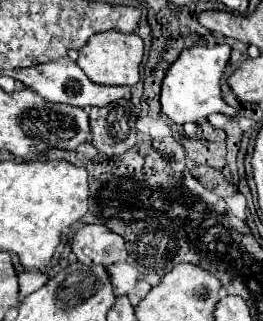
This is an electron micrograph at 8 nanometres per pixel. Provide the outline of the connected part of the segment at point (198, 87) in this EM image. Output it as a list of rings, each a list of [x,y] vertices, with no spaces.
[[[216,45],[212,49],[192,47],[182,51],[180,59],[172,63],[162,81],[162,95],[160,95],[162,111],[178,125],[198,123],[200,119],[206,119],[212,113],[222,113],[232,117],[234,109],[224,103],[220,89],[220,81],[228,61],[230,61],[230,45]]]

